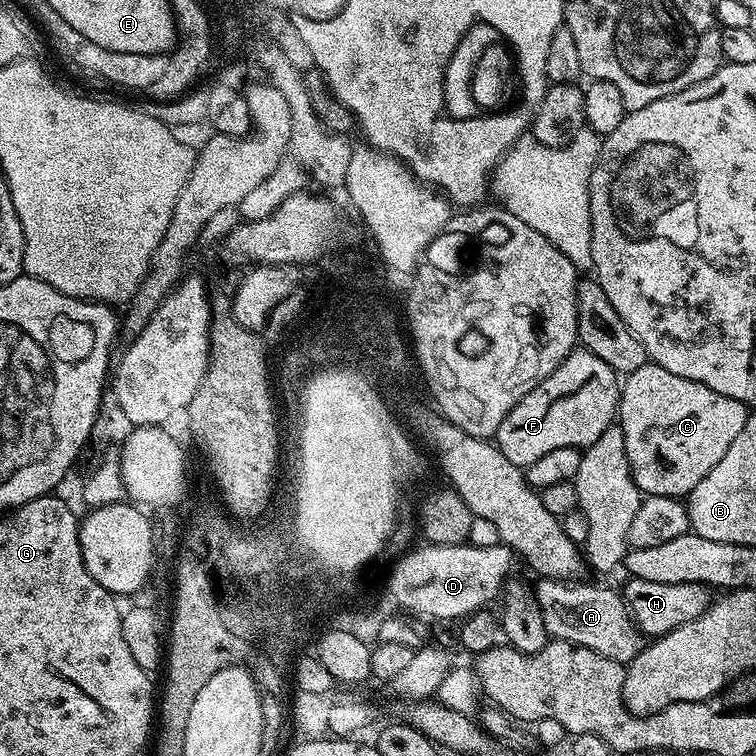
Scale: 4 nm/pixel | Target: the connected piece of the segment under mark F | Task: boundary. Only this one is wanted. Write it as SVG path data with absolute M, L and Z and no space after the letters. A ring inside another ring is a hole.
M574 350L530 394L526 394L506 414L502 426L498 426L494 444L517 464L521 470L529 464L538 462L550 454L550 450L562 450L562 446L586 449L598 438L602 438L605 430L613 427L620 407L620 390L622 384L618 373L602 358L583 350Z

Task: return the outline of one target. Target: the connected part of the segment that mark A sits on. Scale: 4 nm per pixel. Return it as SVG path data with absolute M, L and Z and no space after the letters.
M543 578L535 581L535 596L549 637L594 650L594 654L602 654L602 658L627 666L640 653L646 640L624 607L623 595L617 589L615 592L600 584L579 584Z

